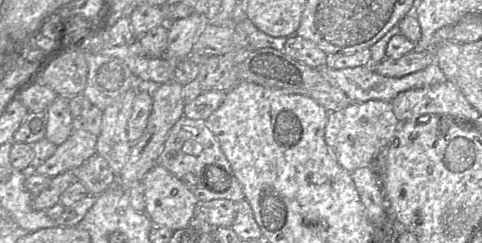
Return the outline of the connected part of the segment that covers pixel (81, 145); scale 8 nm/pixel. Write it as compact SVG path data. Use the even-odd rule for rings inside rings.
M74 129L65 142L58 145L55 153L35 169L35 173L54 177L67 170L74 170L96 153L97 136Z

